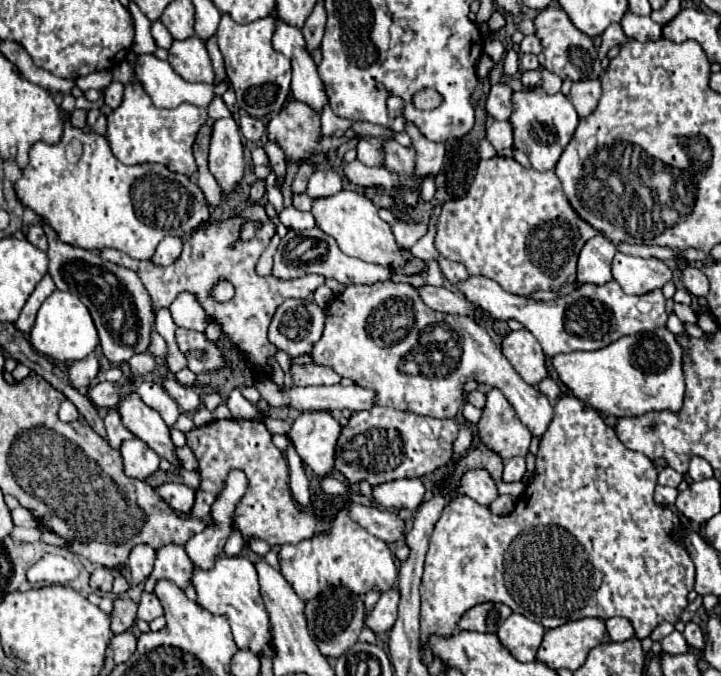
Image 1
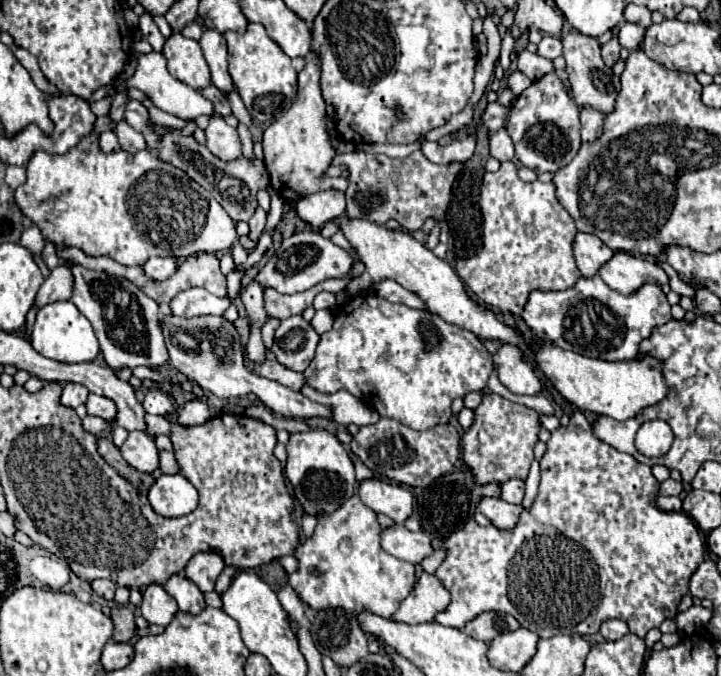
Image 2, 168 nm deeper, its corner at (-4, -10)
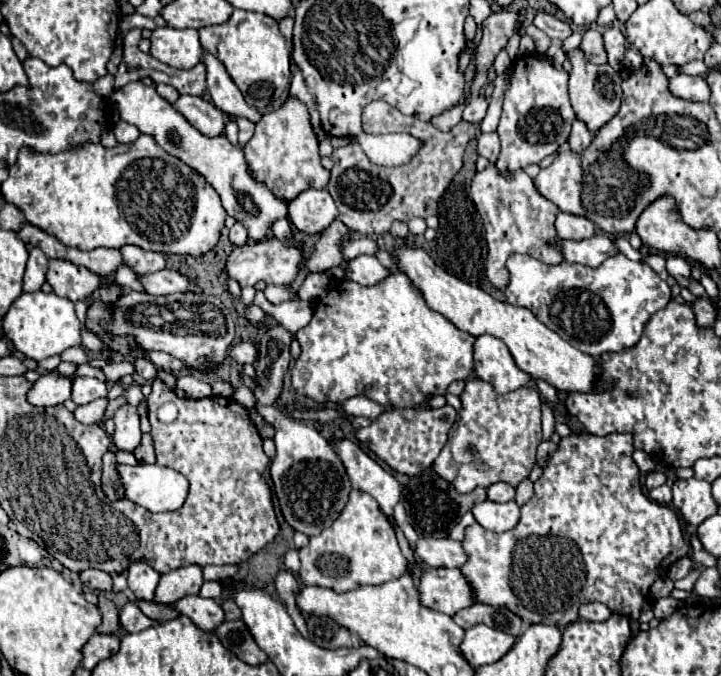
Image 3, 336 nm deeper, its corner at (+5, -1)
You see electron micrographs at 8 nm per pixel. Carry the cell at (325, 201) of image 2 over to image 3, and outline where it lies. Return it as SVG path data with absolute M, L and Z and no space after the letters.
M309 188L289 202L289 220L303 234L321 234L337 218L337 206L327 190Z

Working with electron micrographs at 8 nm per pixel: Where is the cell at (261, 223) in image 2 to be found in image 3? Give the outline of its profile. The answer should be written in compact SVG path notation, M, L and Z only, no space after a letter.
M235 222L235 226L233 226L231 232L229 232L229 240L231 240L231 244L235 244L235 246L243 246L243 244L249 240L245 226L241 226L239 222Z

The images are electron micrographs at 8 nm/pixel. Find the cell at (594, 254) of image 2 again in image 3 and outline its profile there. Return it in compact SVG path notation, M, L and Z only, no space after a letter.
M559 212L555 220L555 230L559 238L571 238L571 240L583 240L591 238L595 234L595 224L587 218Z

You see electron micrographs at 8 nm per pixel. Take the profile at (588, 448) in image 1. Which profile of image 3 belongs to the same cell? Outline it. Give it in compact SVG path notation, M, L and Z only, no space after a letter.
M571 434L569 438L563 438L561 444L559 444L559 450L549 456L549 464L543 470L543 476L535 482L535 496L521 508L521 520L519 520L519 524L513 530L503 532L503 534L493 534L493 532L485 530L479 524L473 524L473 526L467 528L467 536L463 540L463 546L465 546L467 554L469 554L469 560L467 560L467 564L461 570L463 570L463 574L467 576L467 580L473 586L475 600L483 602L483 604L491 604L491 606L505 606L513 614L517 614L525 624L553 624L553 626L563 628L563 626L567 626L567 624L571 624L571 622L575 622L579 618L577 610L579 610L579 606L585 600L587 602L593 602L593 600L603 602L603 604L609 606L611 612L637 620L639 614L641 614L641 606L645 602L645 596L649 594L651 584L657 578L667 576L669 566L673 562L677 562L679 558L687 556L689 546L687 546L687 542L683 538L683 530L681 530L677 512L673 508L665 506L665 504L653 502L651 498L647 498L643 494L641 482L639 482L639 468L633 462L631 454L633 454L633 436L631 434L609 434L609 436L603 436L603 438L591 436L591 434L589 436Z

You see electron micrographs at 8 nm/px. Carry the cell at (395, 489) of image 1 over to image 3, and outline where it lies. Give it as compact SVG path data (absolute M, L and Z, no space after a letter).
M331 438L331 446L341 458L351 486L355 490L371 494L381 506L381 510L387 516L393 516L393 506L401 498L401 486L393 478L393 474L381 468L369 454L361 450L357 442L351 442L349 438L343 440Z

